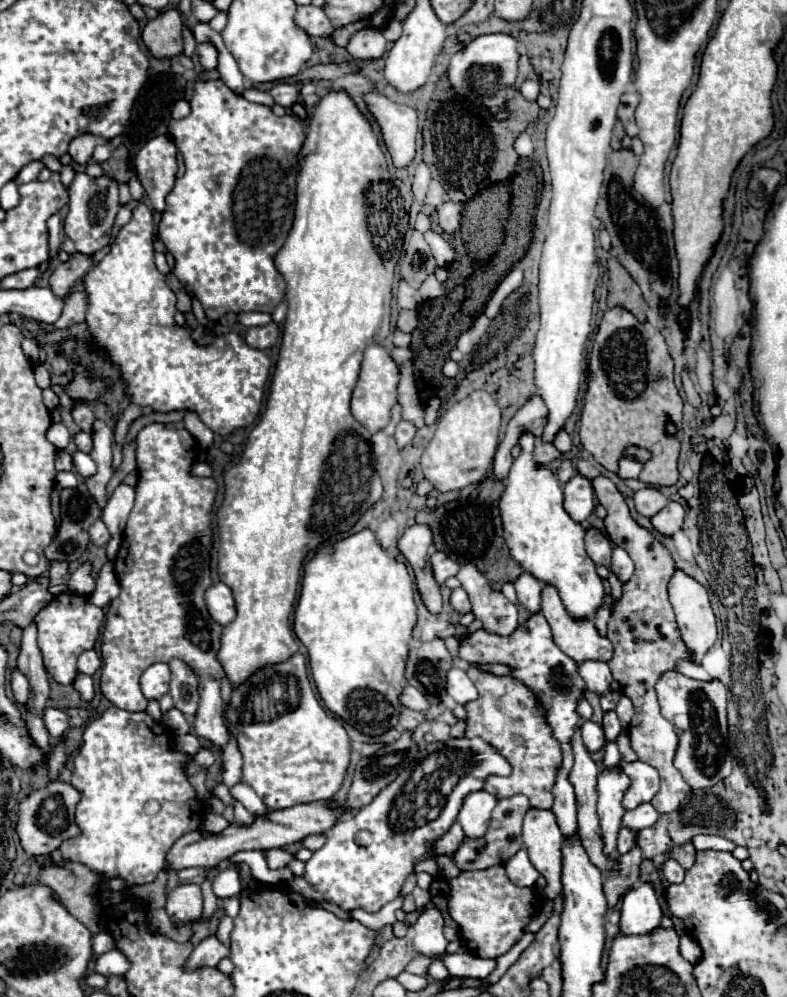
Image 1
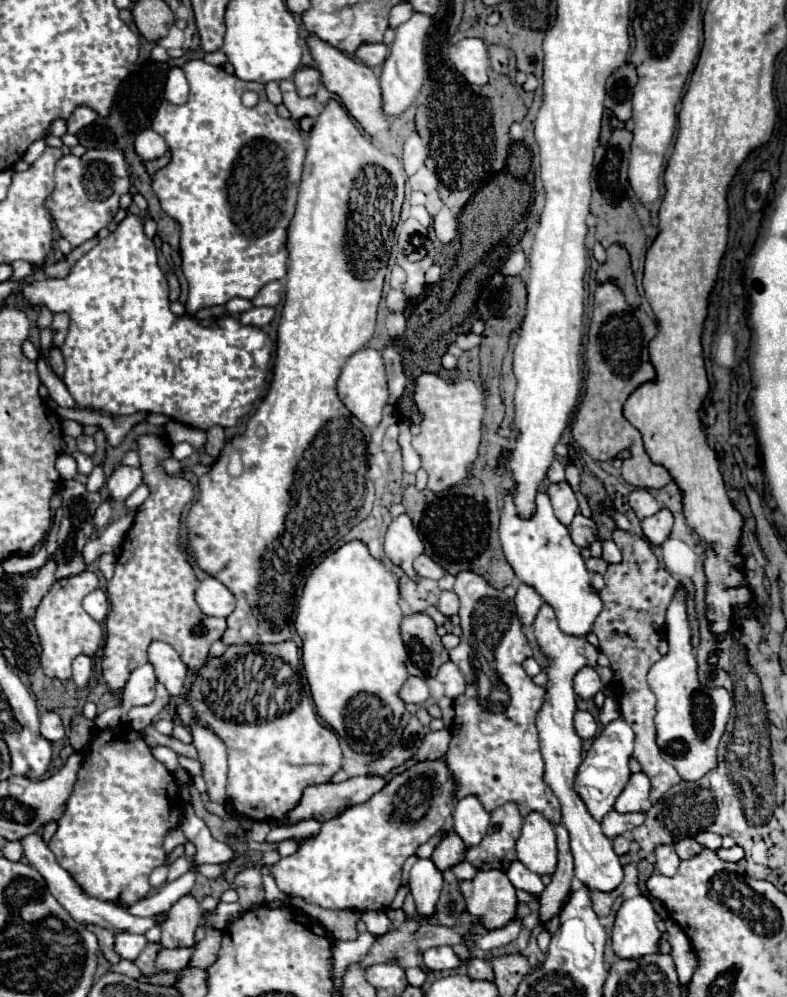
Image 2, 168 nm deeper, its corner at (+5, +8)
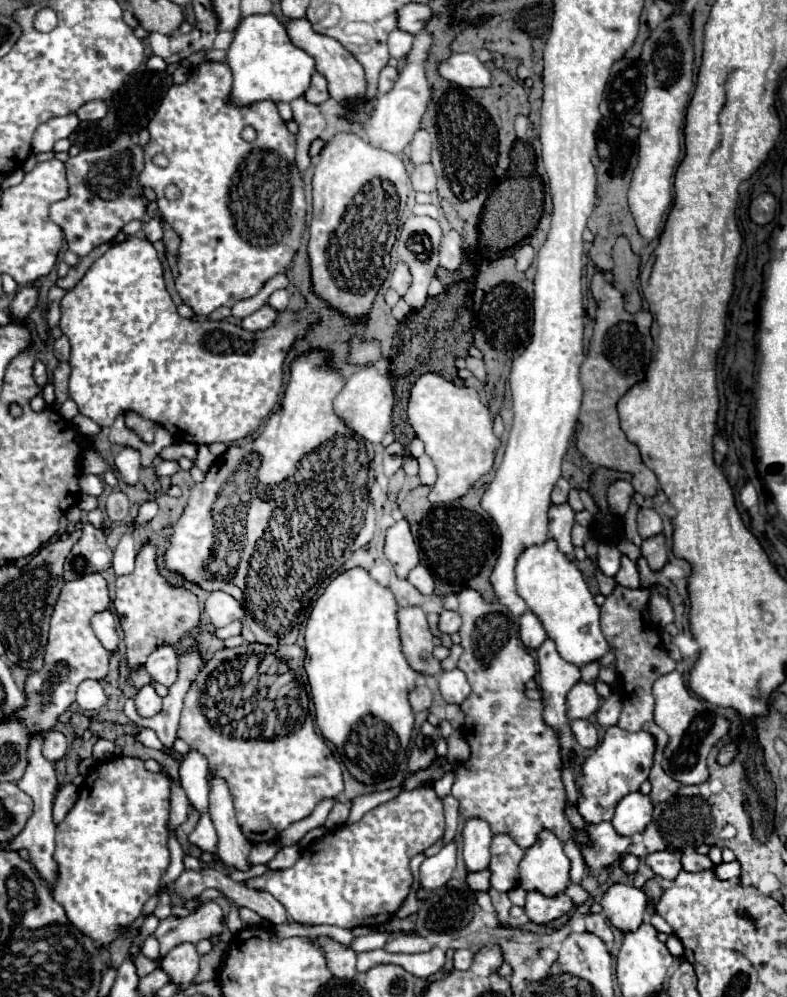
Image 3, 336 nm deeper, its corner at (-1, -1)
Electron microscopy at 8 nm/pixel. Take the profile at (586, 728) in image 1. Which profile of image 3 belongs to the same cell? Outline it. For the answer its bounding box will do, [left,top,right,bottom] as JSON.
[571,720,599,748]

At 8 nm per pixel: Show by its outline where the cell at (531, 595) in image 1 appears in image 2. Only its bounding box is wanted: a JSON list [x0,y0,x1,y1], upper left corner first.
[515,585,543,625]

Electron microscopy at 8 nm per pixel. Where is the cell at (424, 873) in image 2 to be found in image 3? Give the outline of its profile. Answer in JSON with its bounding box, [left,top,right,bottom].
[421,842,455,890]

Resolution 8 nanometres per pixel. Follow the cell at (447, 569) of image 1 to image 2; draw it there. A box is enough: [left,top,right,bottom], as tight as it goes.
[413,555,445,581]

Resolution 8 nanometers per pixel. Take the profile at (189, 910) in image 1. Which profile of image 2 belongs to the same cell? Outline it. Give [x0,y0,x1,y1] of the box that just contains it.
[161,895,199,947]

